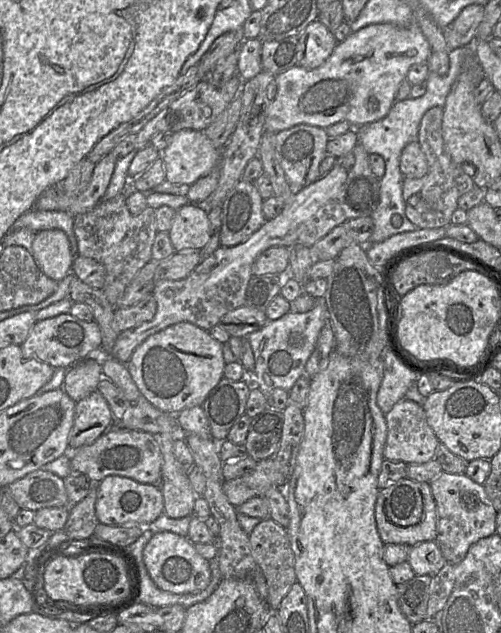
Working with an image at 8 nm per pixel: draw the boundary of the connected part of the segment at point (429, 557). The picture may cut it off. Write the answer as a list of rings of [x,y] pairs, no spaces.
[[[435,541],[412,546],[407,562],[416,576],[434,576],[447,564]]]

